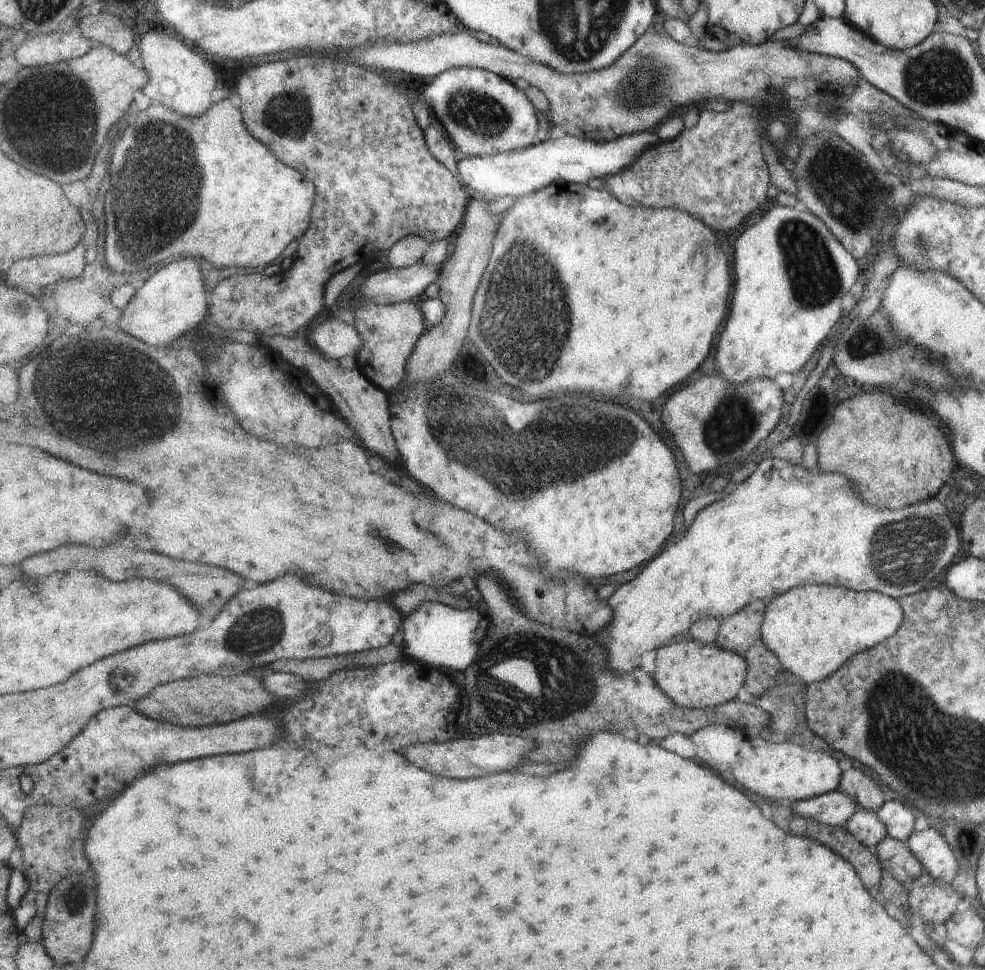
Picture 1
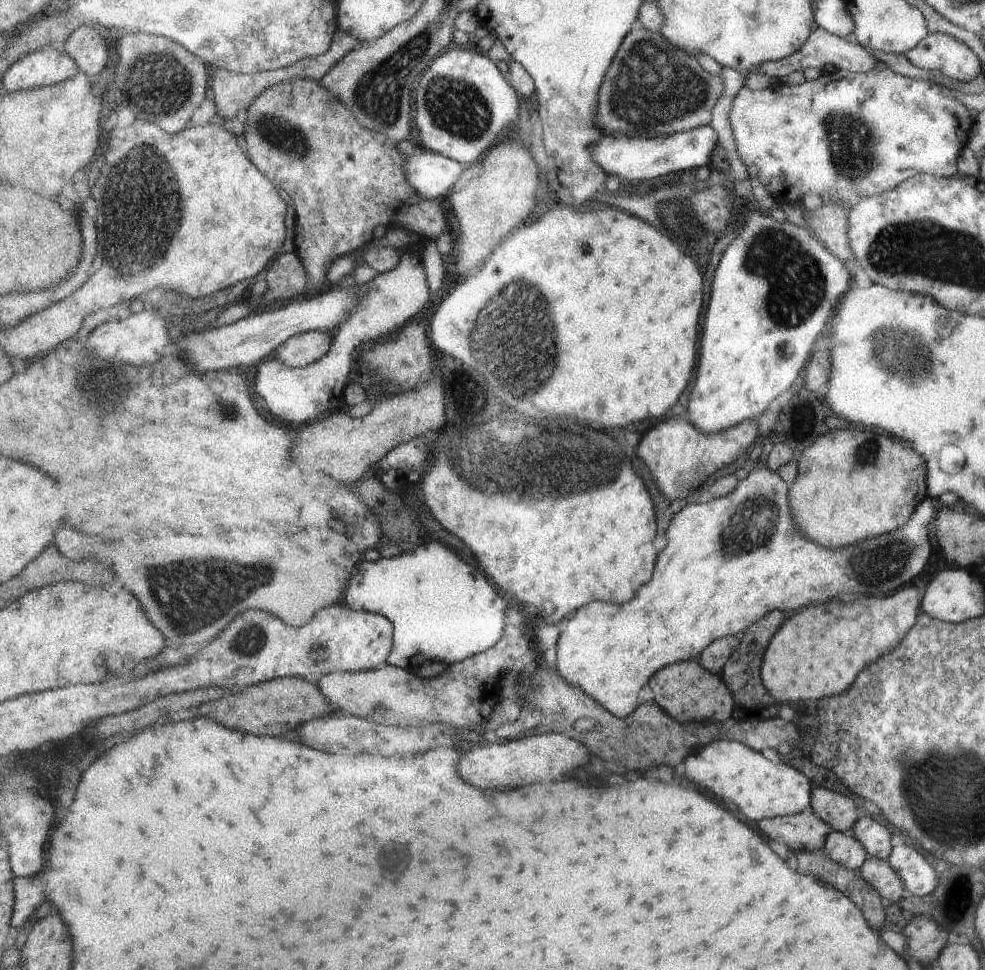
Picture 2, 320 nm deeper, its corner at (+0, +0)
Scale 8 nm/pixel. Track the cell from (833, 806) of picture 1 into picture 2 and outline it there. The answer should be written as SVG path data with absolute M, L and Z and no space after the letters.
M810 811L761 820L761 822L757 822L757 828L761 830L761 834L765 834L765 838L786 844L793 852L801 850L805 853L819 852L823 839L832 832L828 824L811 814Z

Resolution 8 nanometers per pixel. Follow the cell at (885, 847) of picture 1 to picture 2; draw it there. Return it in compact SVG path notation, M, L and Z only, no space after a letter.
M868 856L858 868L861 878L877 891L877 894L894 903L901 898L904 884L887 860Z

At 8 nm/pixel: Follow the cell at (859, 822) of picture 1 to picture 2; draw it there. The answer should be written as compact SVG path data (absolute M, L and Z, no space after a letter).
M829 833L823 839L823 844L819 850L825 857L834 863L849 870L858 869L861 863L868 857L864 847L854 838L843 833Z

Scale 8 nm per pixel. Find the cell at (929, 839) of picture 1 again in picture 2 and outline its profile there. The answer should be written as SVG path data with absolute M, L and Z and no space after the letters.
M895 846L885 860L913 896L930 895L939 882L933 867L913 846Z

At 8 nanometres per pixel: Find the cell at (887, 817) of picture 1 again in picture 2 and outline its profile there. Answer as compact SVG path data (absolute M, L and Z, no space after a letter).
M871 818L855 820L847 836L854 838L871 857L885 860L892 849L889 843L891 834L887 826L874 822Z

